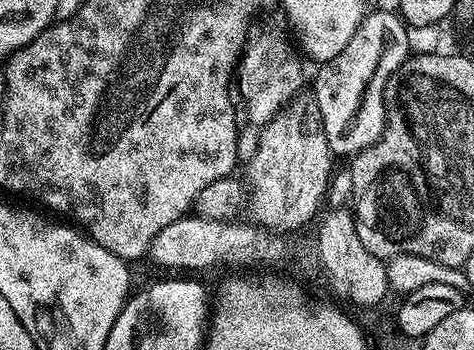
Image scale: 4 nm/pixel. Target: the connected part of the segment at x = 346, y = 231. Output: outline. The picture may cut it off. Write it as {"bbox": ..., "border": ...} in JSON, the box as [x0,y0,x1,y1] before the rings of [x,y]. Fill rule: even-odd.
{"bbox":[316,210,390,308],"border":[[[330,210],[326,215],[321,215],[322,223],[318,226],[318,236],[316,242],[320,246],[320,253],[323,260],[325,273],[330,276],[330,282],[334,285],[334,290],[342,298],[347,298],[350,302],[355,302],[359,308],[372,306],[384,299],[387,291],[390,290],[388,284],[388,272],[386,262],[378,259],[373,254],[371,247],[356,232],[353,213],[346,210]]]}

